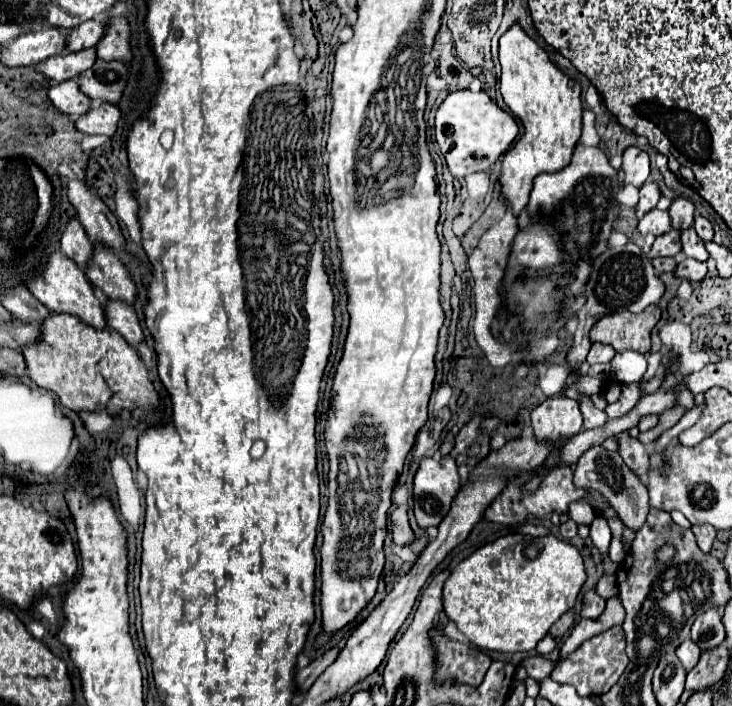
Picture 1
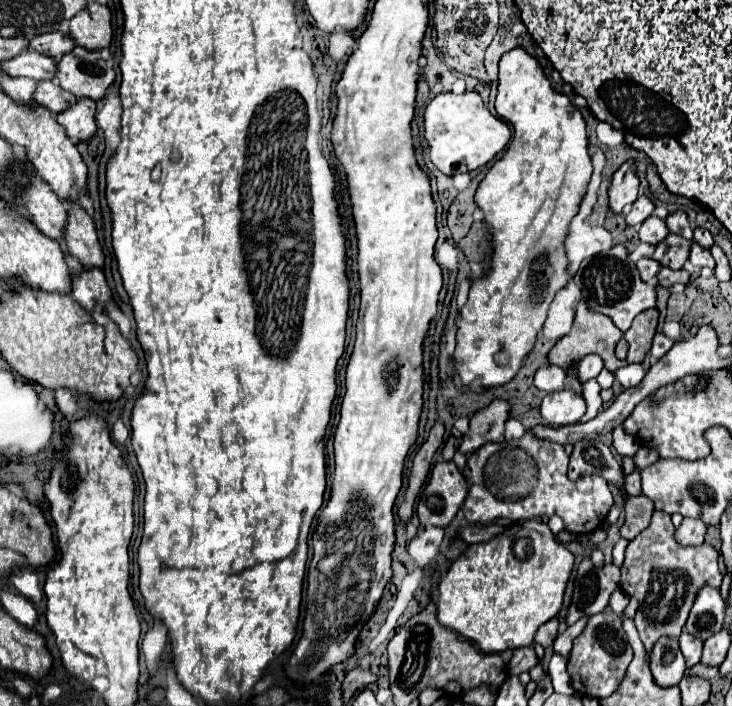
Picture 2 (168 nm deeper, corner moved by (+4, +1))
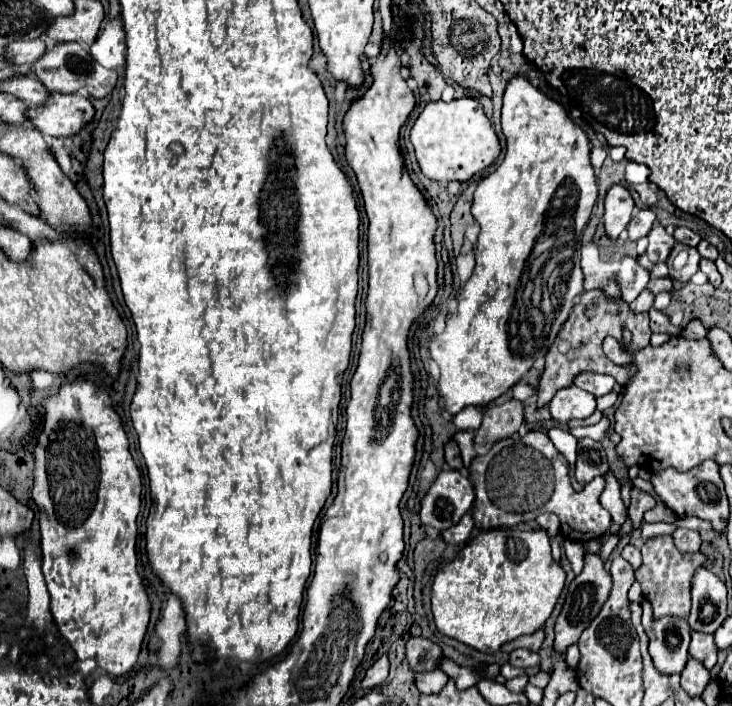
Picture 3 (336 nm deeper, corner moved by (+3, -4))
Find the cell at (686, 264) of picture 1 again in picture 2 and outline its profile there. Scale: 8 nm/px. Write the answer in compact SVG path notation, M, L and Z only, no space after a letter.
M661 268L661 272L659 272L659 276L657 276L657 282L661 284L661 286L665 286L665 288L669 288L669 286L673 286L673 284L677 284L677 282L681 282L681 284L687 284L689 282L689 272L685 270L685 268L681 268L681 270L671 270L671 268Z

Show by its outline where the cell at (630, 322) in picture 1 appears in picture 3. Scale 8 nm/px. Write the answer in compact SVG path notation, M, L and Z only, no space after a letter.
M602 289L596 291L584 291L578 297L578 303L574 305L568 321L564 323L562 331L558 333L552 349L546 355L546 369L538 385L538 407L546 407L558 389L572 385L574 377L582 371L596 371L596 373L608 373L612 375L620 385L628 383L628 377L632 377L632 367L618 367L602 351L604 337L612 335L616 339L622 339L622 329L630 329L632 333L632 351L642 349L650 343L650 327L648 327L648 313L632 313L628 303L616 297L608 297Z

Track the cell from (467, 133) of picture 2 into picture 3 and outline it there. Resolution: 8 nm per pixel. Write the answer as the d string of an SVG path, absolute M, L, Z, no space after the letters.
M472 97L452 99L450 103L428 103L410 129L410 143L414 145L420 171L434 181L468 181L474 173L492 165L500 155L494 127L484 115L480 101Z

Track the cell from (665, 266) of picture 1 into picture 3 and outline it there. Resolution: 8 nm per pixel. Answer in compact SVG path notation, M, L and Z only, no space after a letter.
M634 257L622 259L622 267L616 273L616 285L626 303L630 303L636 295L640 295L642 289L646 289L648 281L650 281L650 273Z

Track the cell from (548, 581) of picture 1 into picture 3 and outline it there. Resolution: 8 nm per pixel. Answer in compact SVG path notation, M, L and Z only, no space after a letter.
M492 529L492 531L484 531L480 535L476 535L472 541L466 543L466 547L458 553L458 557L454 561L450 561L442 571L436 573L434 577L434 583L432 583L432 615L434 615L434 623L438 627L440 633L464 643L464 645L470 645L474 647L476 651L482 651L482 653L496 653L504 643L520 637L520 635L530 635L534 633L536 629L540 629L546 619L550 617L550 613L554 611L554 605L562 593L562 587L564 587L564 579L566 579L566 573L562 569L560 563L556 563L550 555L550 539L548 539L548 533L546 531L520 531L520 529Z

